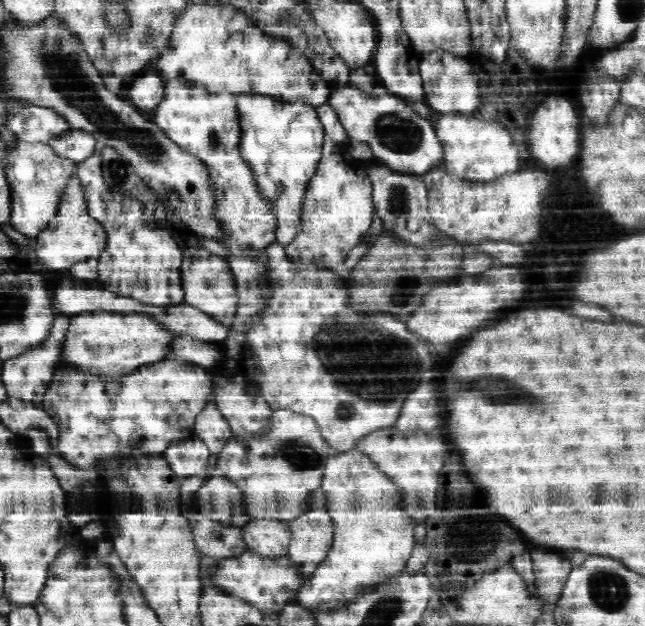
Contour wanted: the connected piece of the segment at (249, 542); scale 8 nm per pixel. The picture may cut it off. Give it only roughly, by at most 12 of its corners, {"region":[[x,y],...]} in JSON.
{"region":[[253,519],[240,526],[261,556],[289,552],[290,523]]}

